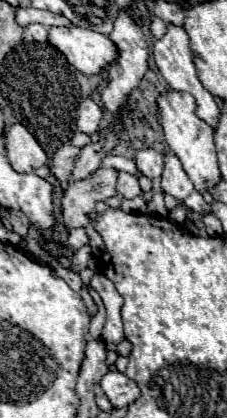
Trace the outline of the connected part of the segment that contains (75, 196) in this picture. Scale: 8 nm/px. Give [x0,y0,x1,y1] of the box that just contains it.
[61,168,117,230]

